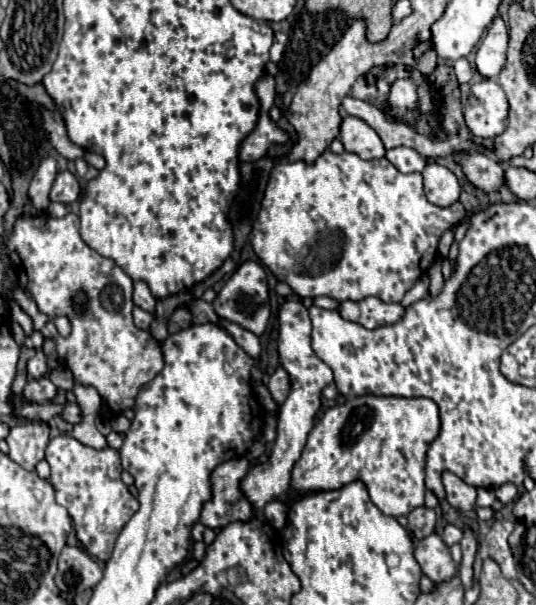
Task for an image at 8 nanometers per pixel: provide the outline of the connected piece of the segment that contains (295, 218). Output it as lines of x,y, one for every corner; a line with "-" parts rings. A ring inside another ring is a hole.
325,150
315,164
305,164
305,162
289,162
289,164
277,164
271,172
269,184
265,188
265,198
261,202
261,210
257,214
257,220
253,224
253,250
259,256
259,260
275,274
275,278
279,282
285,282
293,288
295,294
299,294
301,298
317,298
317,296
329,296
335,298
337,302
345,302
345,300
353,300
359,302
367,296
377,296
383,302
399,302
401,296
413,288
413,284
429,270
429,264
433,264
433,260
437,258
437,244
439,238
443,236
445,230
455,228
463,218
467,216
465,206
461,202
455,202
447,208
439,208
435,204
431,204
425,194
423,194
423,178
421,174
403,174
399,172
387,158
379,158
379,160
363,160
357,154
351,152
343,152
343,154
333,154
331,150
-
311,248
311,258
309,254
305,254
303,250

